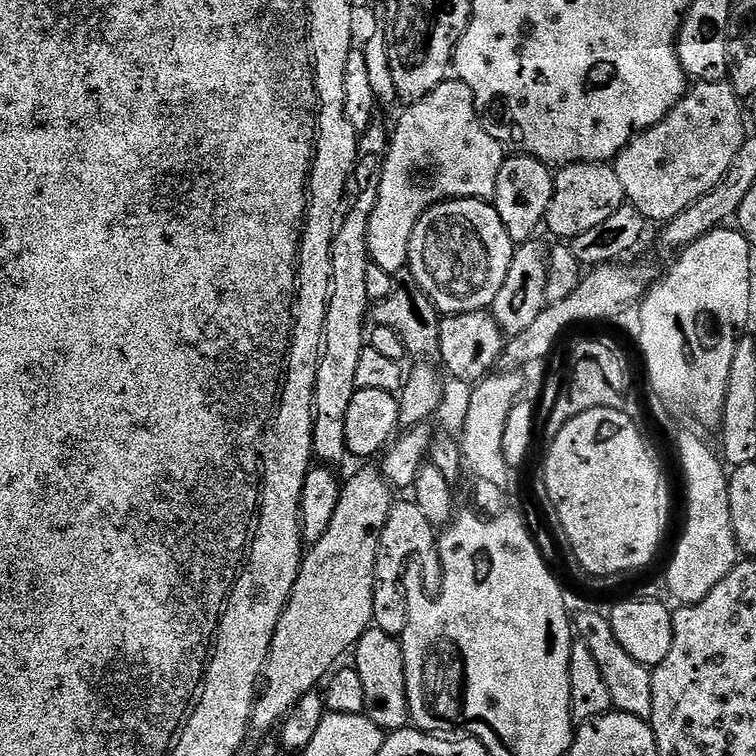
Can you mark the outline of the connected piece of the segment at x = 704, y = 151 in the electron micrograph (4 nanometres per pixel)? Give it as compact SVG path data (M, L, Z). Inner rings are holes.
M696 82L684 93L678 101L654 127L639 132L614 161L618 174L618 182L622 182L625 201L631 207L638 209L644 215L645 221L660 220L667 222L682 214L698 198L710 194L718 182L730 170L730 162L734 162L734 154L744 145L746 131L744 132L744 116L740 113L741 97L736 95L731 83L706 84Z

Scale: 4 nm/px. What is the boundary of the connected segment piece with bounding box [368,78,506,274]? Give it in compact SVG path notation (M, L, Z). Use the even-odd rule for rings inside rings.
M455 78L445 79L426 98L403 109L388 141L388 155L378 186L378 202L368 223L371 263L393 274L405 271L408 239L426 209L441 200L487 200L496 194L498 174L506 149L480 124L470 86Z

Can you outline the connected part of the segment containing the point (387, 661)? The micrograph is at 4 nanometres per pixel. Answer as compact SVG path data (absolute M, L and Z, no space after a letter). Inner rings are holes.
M375 626L362 634L354 649L354 667L358 678L362 678L364 711L369 725L383 728L385 733L397 732L410 724L408 695L406 694L406 662L399 639L388 636Z

